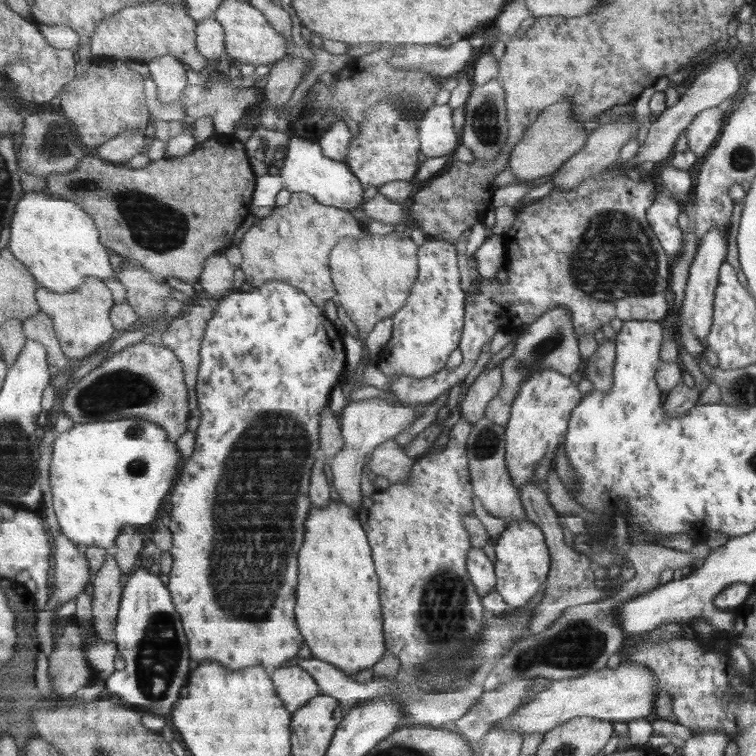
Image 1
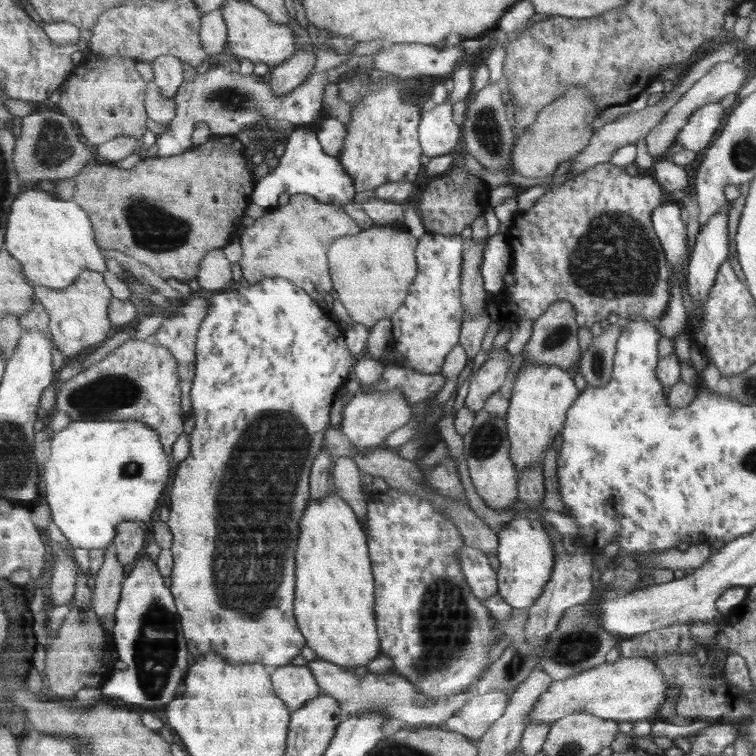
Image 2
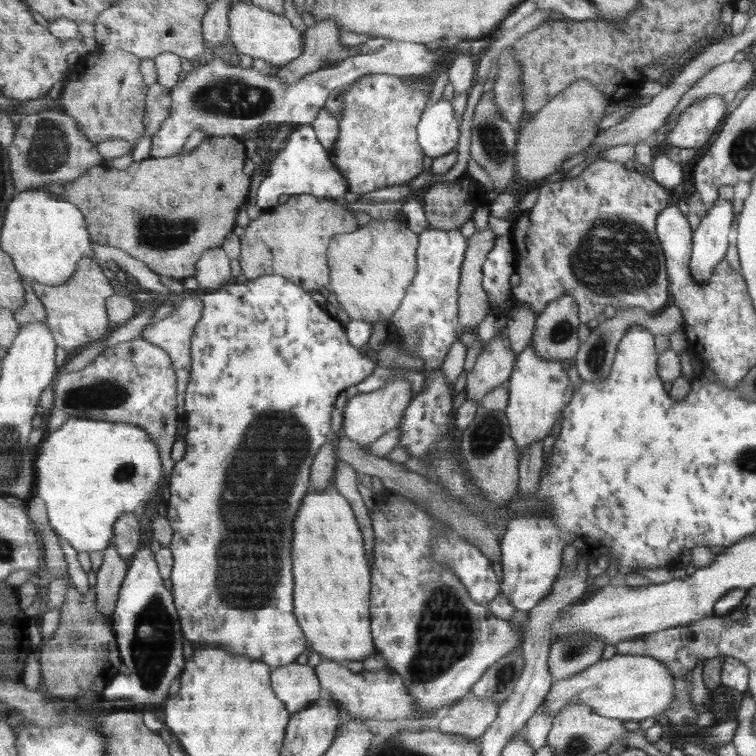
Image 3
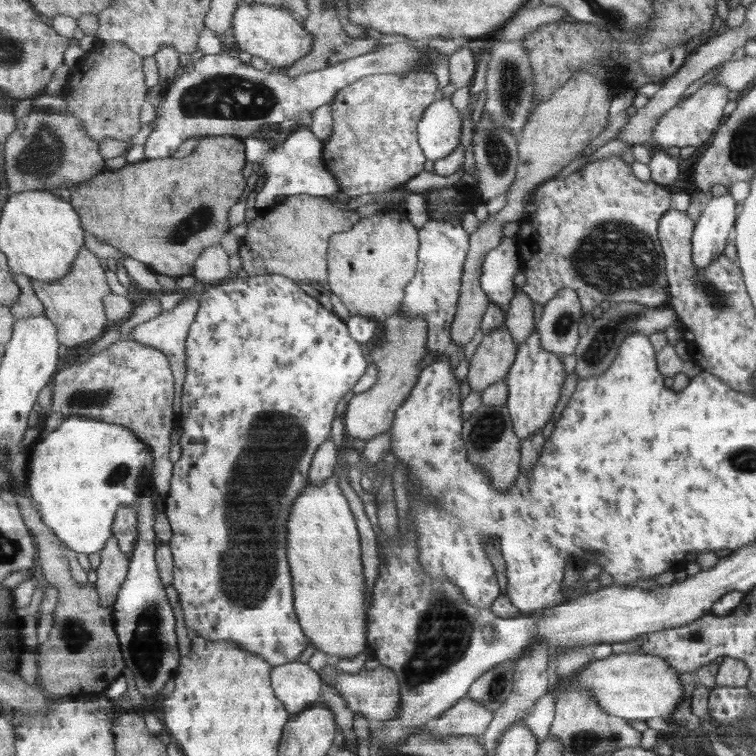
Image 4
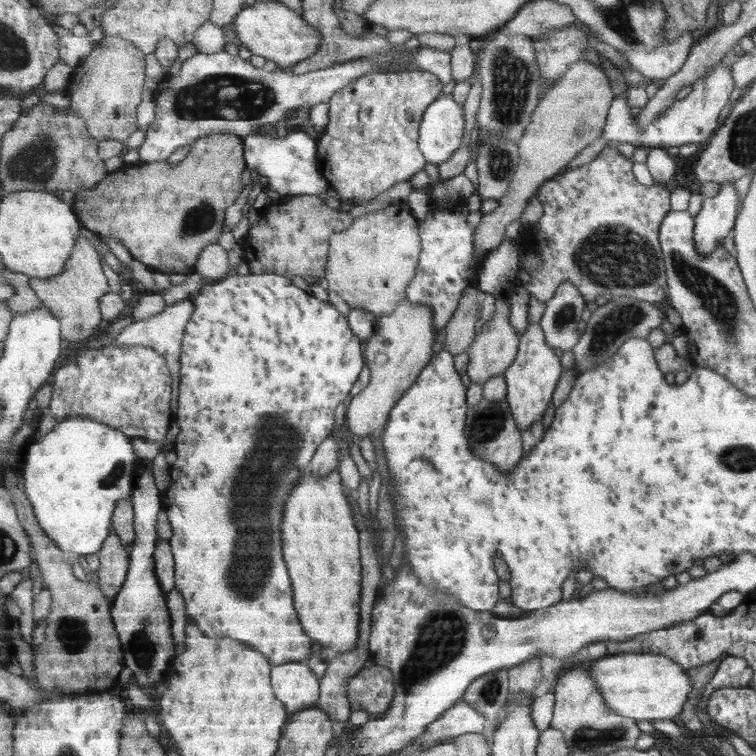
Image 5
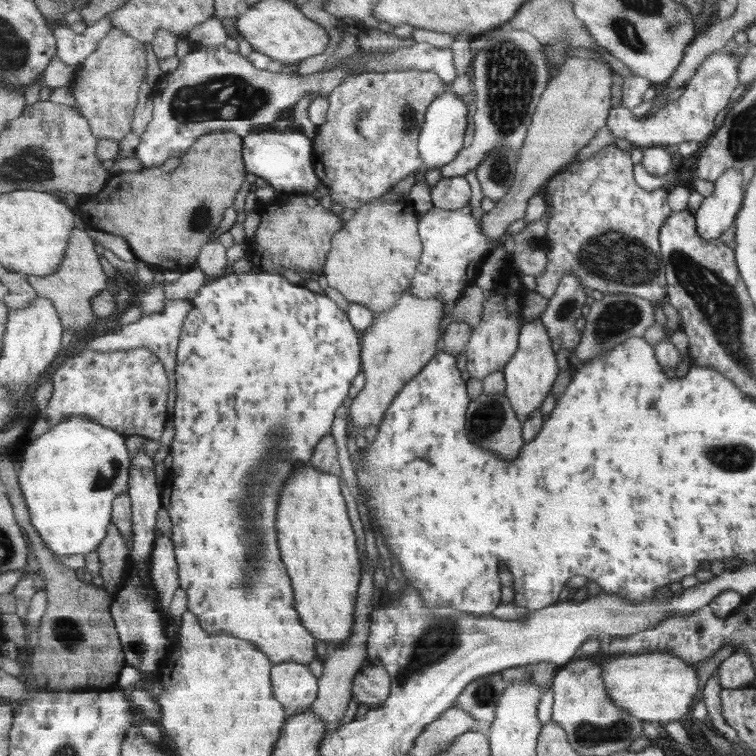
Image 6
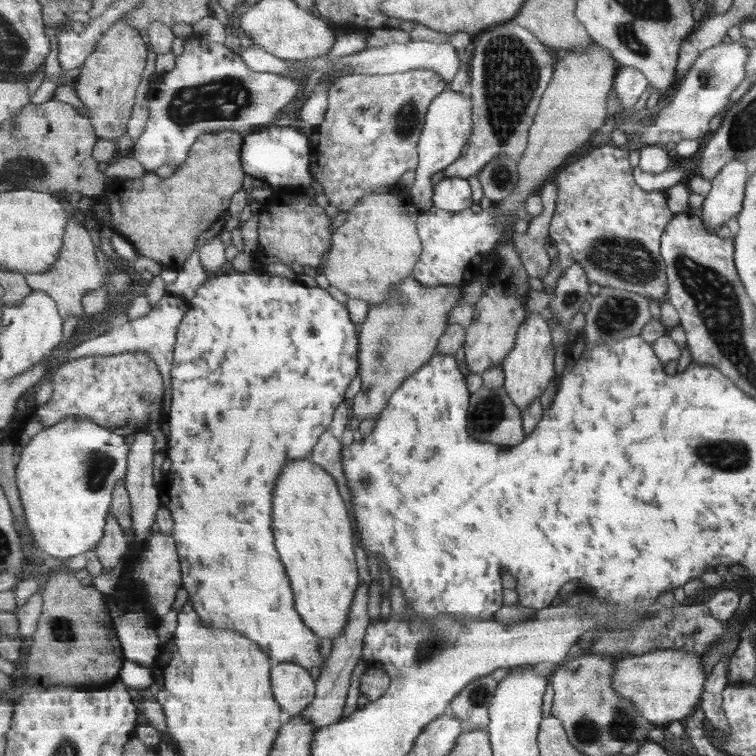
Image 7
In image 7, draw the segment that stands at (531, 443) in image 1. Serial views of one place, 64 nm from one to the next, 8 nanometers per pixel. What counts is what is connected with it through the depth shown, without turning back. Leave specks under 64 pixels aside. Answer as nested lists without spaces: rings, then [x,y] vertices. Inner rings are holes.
[[[545,314],[526,315],[524,321],[517,327],[513,348],[505,355],[499,366],[504,378],[501,387],[519,411],[524,410],[530,402],[539,398],[549,381],[554,378],[554,347],[550,341],[549,330],[550,325],[545,319]]]

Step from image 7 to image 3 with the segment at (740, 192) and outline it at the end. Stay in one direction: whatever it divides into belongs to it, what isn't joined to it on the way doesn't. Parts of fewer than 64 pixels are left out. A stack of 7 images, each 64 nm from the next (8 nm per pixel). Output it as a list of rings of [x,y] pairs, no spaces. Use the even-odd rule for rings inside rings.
[[[717,198],[713,207],[709,207],[701,215],[700,222],[691,236],[690,263],[688,269],[691,278],[695,282],[707,282],[713,267],[725,256],[725,249],[728,246],[727,235],[733,222],[733,212],[731,202]]]

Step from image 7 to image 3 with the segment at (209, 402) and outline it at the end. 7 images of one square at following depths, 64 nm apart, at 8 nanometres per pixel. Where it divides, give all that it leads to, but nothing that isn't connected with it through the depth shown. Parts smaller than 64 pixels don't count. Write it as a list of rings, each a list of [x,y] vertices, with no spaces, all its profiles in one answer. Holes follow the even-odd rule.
[[[267,274],[260,276],[257,280],[248,280],[246,284],[238,284],[236,282],[229,282],[227,286],[223,288],[217,288],[213,291],[200,292],[204,299],[205,309],[203,310],[203,315],[201,315],[201,320],[196,326],[192,338],[192,372],[193,376],[188,384],[188,389],[186,390],[186,408],[185,414],[187,415],[187,436],[186,436],[186,457],[179,462],[176,462],[172,478],[171,478],[171,489],[170,489],[170,499],[168,501],[167,517],[169,519],[170,525],[172,526],[174,537],[172,540],[172,545],[170,549],[174,554],[174,567],[172,570],[172,593],[176,601],[176,609],[179,611],[180,621],[182,624],[182,633],[184,638],[191,640],[193,644],[205,644],[205,646],[223,646],[223,650],[229,652],[237,652],[238,654],[243,654],[243,656],[251,659],[256,659],[257,661],[266,662],[271,668],[277,668],[281,666],[288,666],[289,664],[295,663],[297,658],[301,656],[302,652],[305,652],[307,648],[308,637],[301,628],[300,622],[296,617],[294,604],[294,592],[293,586],[296,585],[295,580],[293,580],[293,558],[291,558],[291,552],[293,552],[293,522],[295,522],[295,516],[299,512],[301,505],[303,504],[304,498],[311,493],[311,472],[312,466],[319,453],[321,447],[323,447],[328,441],[332,440],[333,428],[331,428],[331,412],[335,410],[335,402],[339,398],[341,392],[345,392],[347,388],[351,386],[357,386],[362,382],[365,382],[377,368],[377,363],[370,360],[359,351],[356,346],[352,345],[351,339],[348,337],[348,331],[346,327],[343,327],[341,322],[337,321],[336,318],[332,318],[331,314],[327,310],[323,310],[313,298],[311,298],[311,293],[304,289],[300,284],[294,283],[292,279],[285,278],[284,275],[278,274]]]

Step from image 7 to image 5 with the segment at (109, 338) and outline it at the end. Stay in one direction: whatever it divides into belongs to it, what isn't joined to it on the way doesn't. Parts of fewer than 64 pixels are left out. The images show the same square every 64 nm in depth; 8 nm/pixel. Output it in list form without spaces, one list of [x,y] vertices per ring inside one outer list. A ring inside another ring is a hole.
[[[185,299],[165,307],[164,311],[153,317],[135,321],[127,325],[122,331],[110,342],[102,346],[107,348],[109,345],[127,345],[127,346],[146,346],[155,349],[168,362],[169,374],[171,374],[171,412],[177,412],[177,404],[180,396],[179,385],[181,384],[181,351],[184,341],[185,331],[189,321],[192,320],[193,314],[196,313],[196,304],[193,299]]]

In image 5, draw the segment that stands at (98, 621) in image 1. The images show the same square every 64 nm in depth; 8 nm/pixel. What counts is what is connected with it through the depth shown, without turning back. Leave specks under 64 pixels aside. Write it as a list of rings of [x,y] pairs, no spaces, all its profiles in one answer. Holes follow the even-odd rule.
[[[113,528],[103,548],[97,554],[100,560],[97,583],[111,602],[114,602],[128,575],[130,551],[121,542],[121,537]]]

